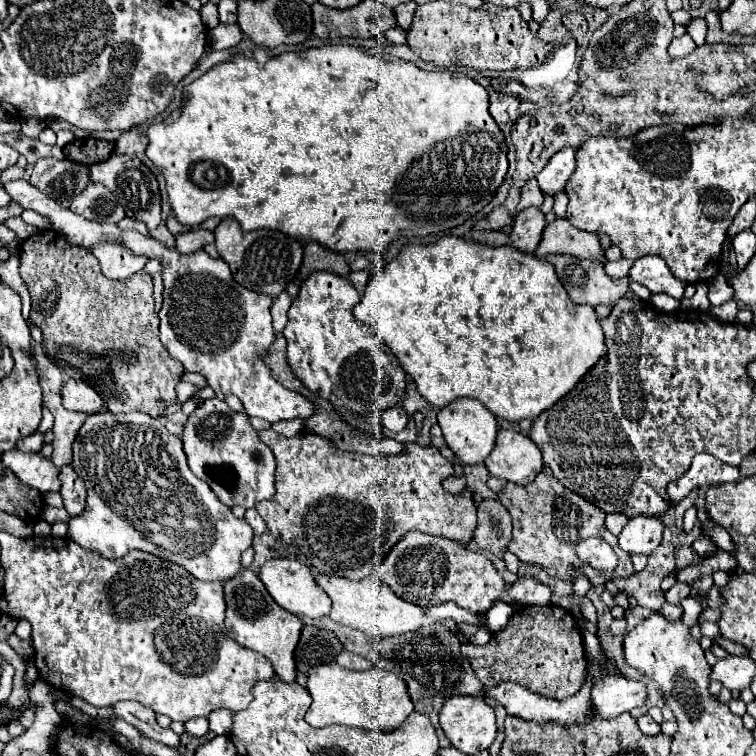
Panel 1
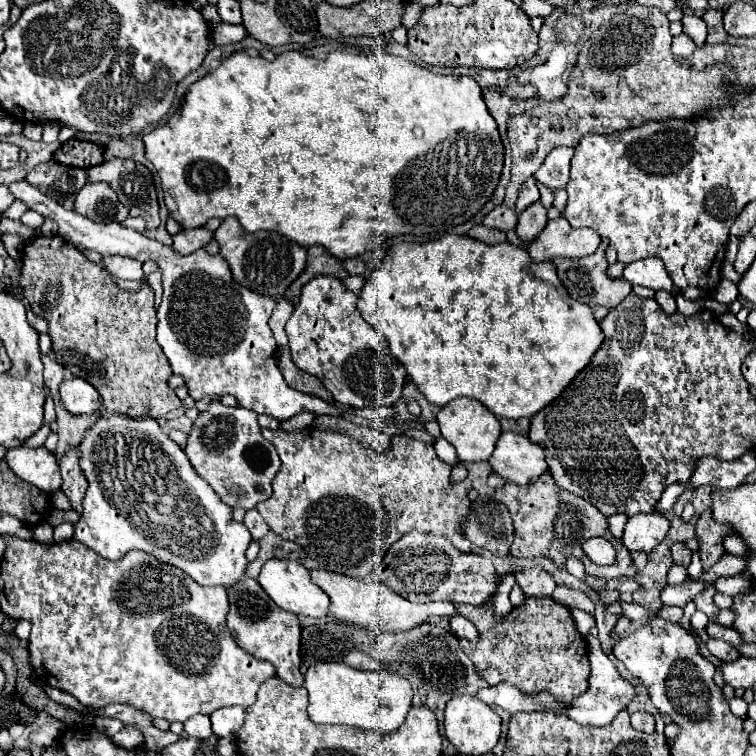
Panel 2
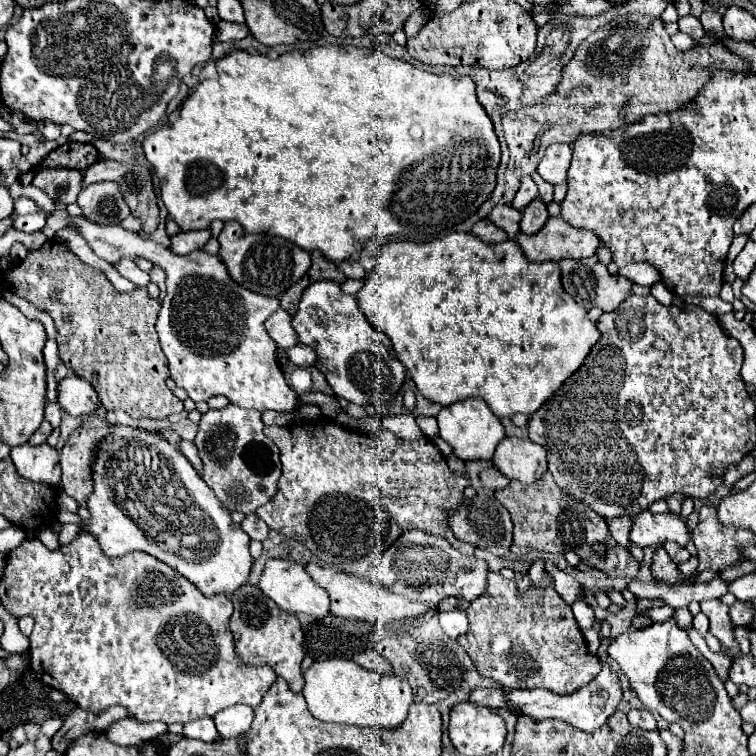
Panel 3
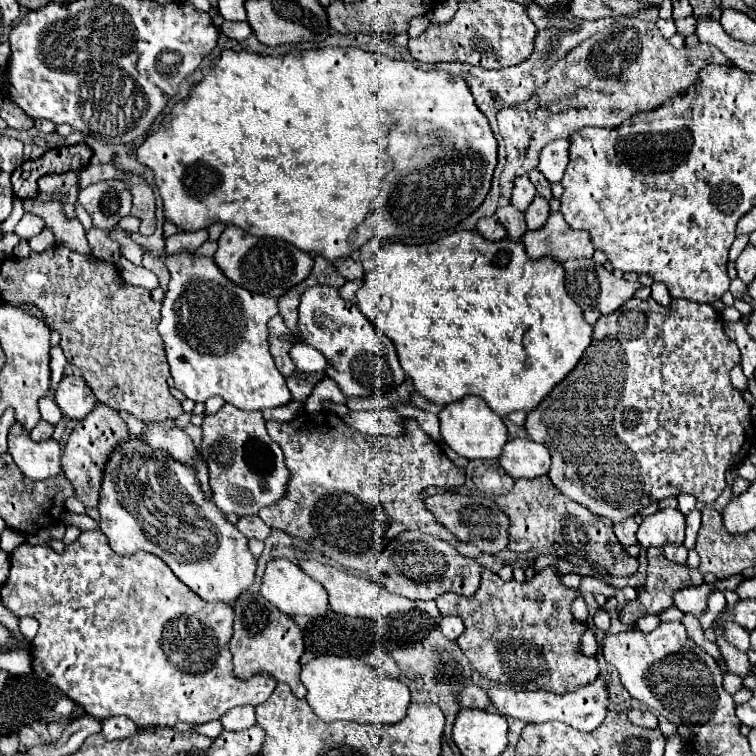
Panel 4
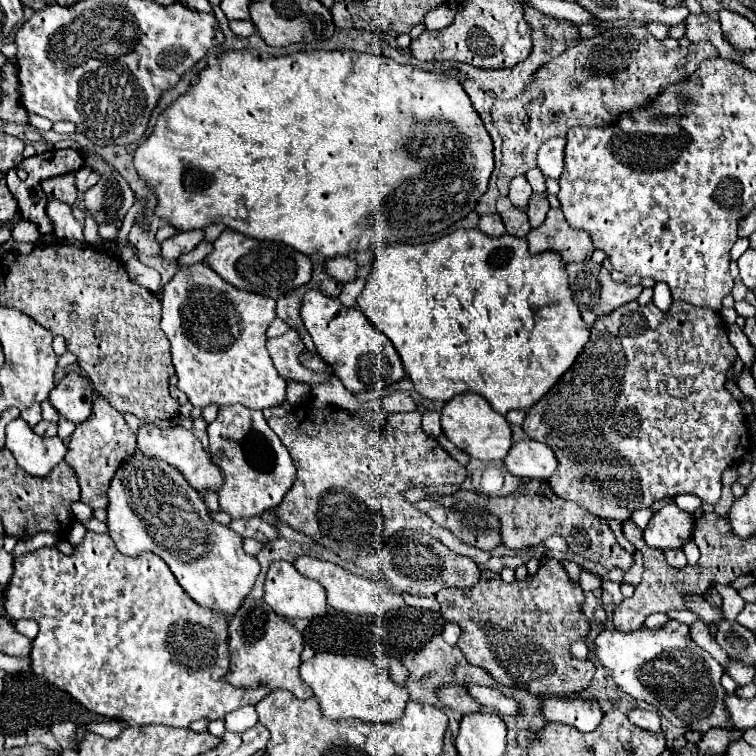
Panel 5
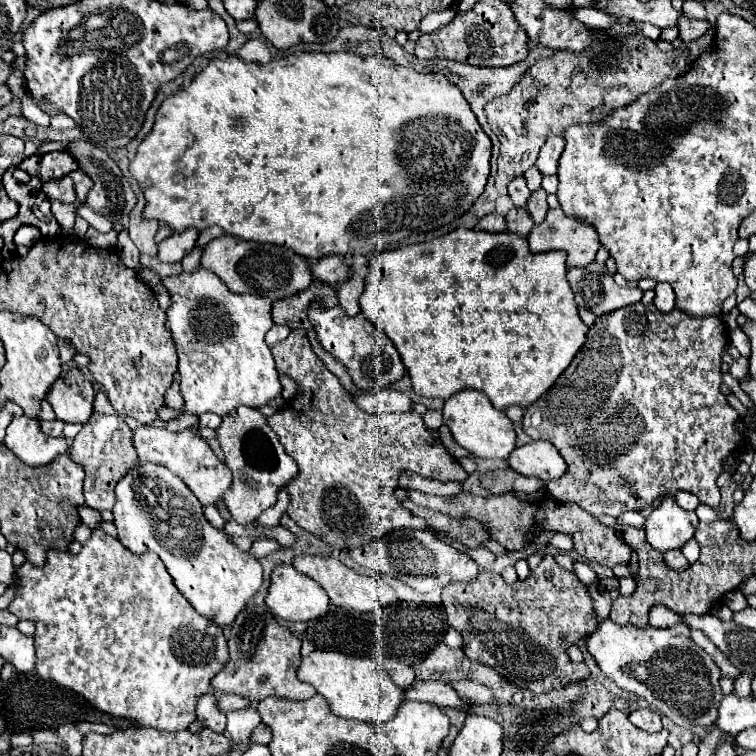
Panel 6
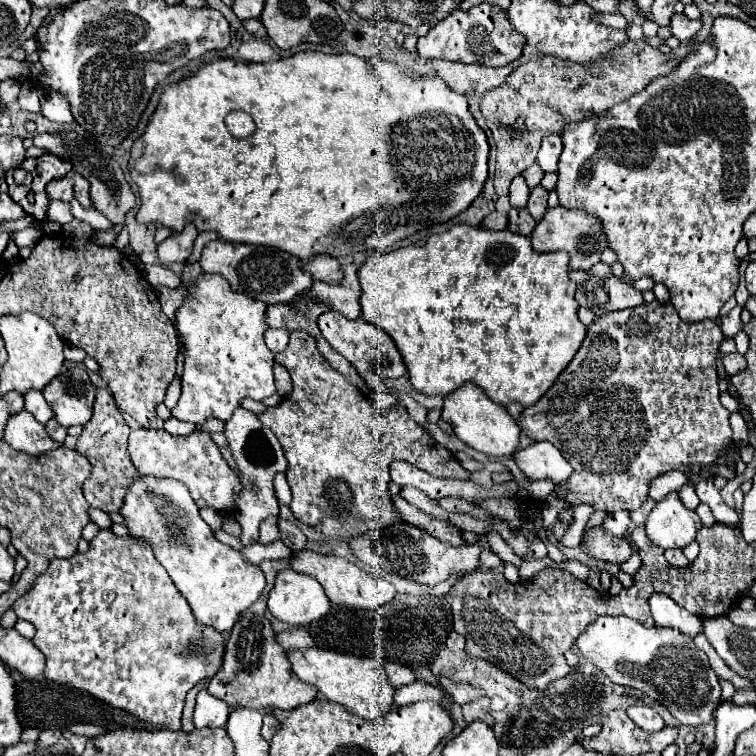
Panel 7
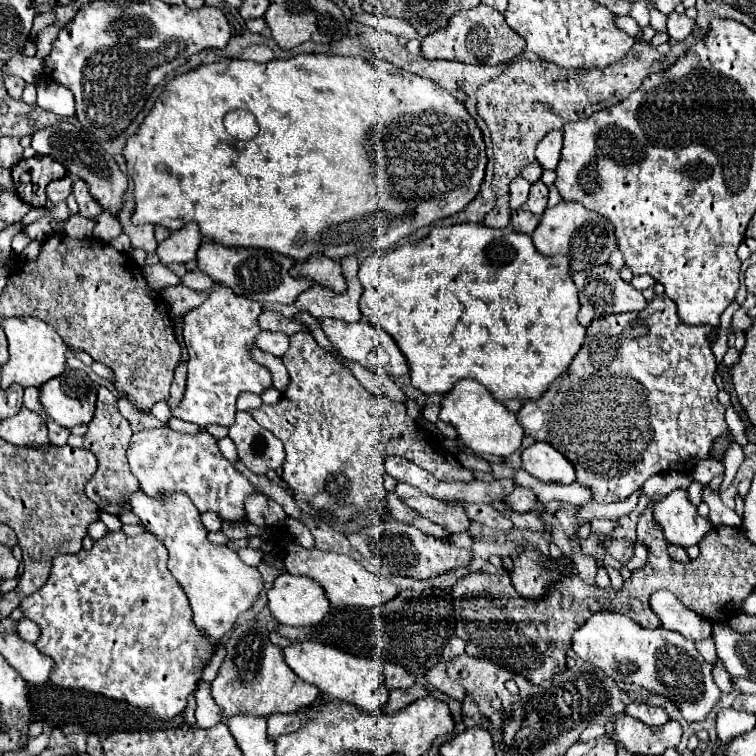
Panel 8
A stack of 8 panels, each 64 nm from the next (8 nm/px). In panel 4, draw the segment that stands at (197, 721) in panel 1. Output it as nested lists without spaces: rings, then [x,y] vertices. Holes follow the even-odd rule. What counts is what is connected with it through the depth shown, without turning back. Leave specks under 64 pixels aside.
[[[219,720],[205,722],[194,727],[194,732],[204,734],[204,736],[210,736],[210,738],[220,736],[220,732],[222,732],[222,730],[224,730],[224,728],[222,728],[222,724],[220,724]]]

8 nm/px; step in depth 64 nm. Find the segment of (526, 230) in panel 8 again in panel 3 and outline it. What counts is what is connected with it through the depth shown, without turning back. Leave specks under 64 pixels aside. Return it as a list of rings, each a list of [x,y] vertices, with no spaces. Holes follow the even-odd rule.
[[[498,204],[492,214],[488,216],[498,228],[506,230],[510,240],[516,240],[516,236],[520,234],[520,220],[522,220],[522,212],[518,212],[516,208],[508,206],[508,204]]]

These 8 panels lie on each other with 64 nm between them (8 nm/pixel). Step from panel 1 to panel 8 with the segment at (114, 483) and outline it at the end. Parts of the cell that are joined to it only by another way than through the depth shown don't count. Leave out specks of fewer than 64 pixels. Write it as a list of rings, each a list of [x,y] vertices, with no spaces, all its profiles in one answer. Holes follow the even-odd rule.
[[[138,490],[132,494],[132,512],[140,516],[142,524],[168,548],[168,568],[190,598],[196,628],[210,640],[222,642],[222,638],[234,628],[236,618],[248,610],[260,594],[264,586],[260,572],[244,564],[234,550],[208,542],[208,530],[200,520],[200,512],[186,496],[176,494],[166,498],[150,498]]]

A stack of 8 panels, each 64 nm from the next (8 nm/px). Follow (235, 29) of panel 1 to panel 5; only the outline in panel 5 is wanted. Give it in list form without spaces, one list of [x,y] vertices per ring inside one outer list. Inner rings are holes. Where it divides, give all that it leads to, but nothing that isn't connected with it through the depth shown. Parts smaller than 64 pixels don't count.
[[[232,20],[232,22],[230,22],[230,28],[232,28],[232,32],[234,32],[236,36],[240,36],[240,38],[248,38],[248,36],[252,36],[252,34],[256,32],[252,20]]]

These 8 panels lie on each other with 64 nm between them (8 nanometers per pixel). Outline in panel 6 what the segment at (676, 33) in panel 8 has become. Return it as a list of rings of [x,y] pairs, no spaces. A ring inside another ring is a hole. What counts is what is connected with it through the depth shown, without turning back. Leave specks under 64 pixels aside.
[[[680,16],[678,18],[678,30],[680,30],[680,40],[684,42],[690,42],[690,40],[696,40],[700,38],[706,30],[708,30],[708,22],[706,20],[690,20],[686,16]]]

